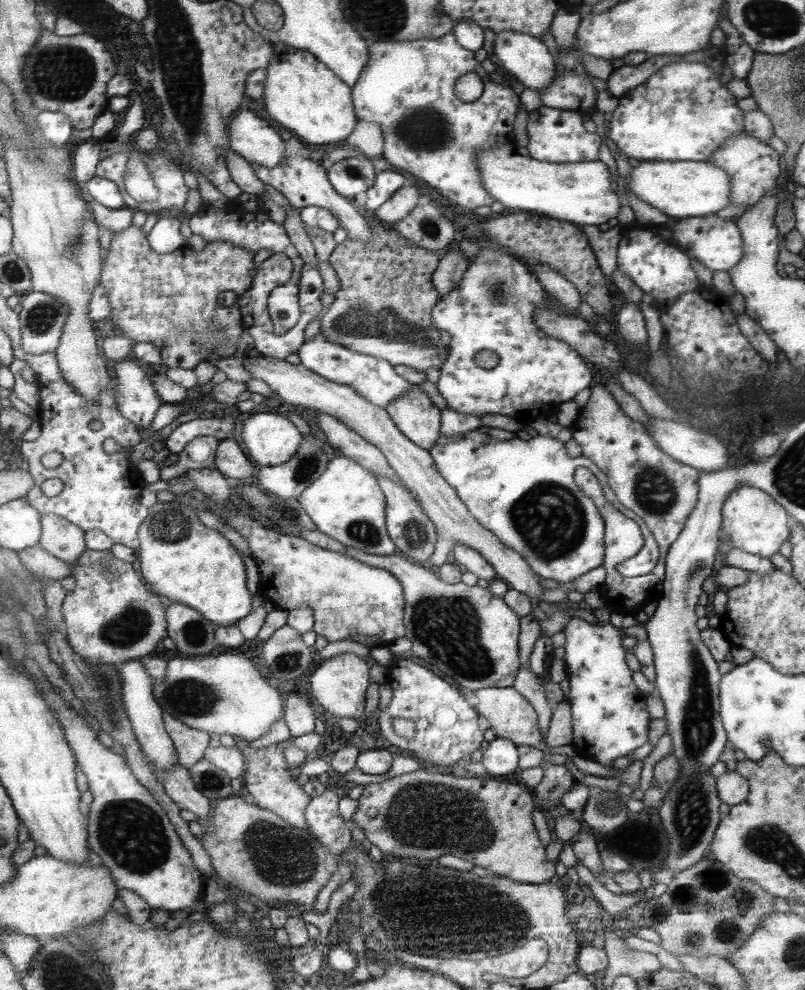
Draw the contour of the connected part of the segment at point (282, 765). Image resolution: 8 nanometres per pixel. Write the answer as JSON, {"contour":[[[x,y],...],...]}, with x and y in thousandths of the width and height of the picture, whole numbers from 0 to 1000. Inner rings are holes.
{"contour":[[[292,745],[292,749],[294,749],[294,756],[304,764],[304,776],[307,776],[304,784],[302,784],[302,802],[314,812],[342,820],[361,834],[366,834],[371,838],[381,838],[386,842],[386,836],[381,830],[381,816],[384,816],[389,804],[384,804],[384,800],[376,798],[376,794],[369,790],[369,786],[364,786],[361,774],[357,772],[354,758],[349,758],[344,752],[337,752],[334,756],[317,758],[309,754],[309,749],[304,749],[299,745]]]}

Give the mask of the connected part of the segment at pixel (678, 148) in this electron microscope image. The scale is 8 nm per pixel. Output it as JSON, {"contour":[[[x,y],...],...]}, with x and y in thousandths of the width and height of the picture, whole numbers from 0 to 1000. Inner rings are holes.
{"contour":[[[839,63],[771,97],[757,127],[757,141],[791,164],[876,164],[903,139],[923,131],[923,119],[911,95],[893,87],[888,75],[876,65]]]}

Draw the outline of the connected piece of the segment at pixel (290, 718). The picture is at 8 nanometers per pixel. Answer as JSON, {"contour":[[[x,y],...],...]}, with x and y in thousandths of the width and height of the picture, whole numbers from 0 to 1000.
{"contour":[[[359,703],[354,707],[354,729],[364,741],[364,745],[376,745],[384,741],[391,741],[394,723],[389,721],[389,715],[384,709],[379,709],[374,703]]]}

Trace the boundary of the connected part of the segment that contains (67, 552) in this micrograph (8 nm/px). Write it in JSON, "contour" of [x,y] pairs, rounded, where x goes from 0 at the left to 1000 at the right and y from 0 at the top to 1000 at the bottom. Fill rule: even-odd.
{"contour":[[[53,521],[53,543],[48,547],[66,562],[93,570],[111,556],[108,537],[78,521]]]}

